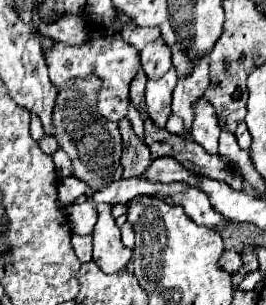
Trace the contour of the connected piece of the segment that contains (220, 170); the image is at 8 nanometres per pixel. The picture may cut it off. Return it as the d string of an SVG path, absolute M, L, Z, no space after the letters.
M139 107L139 113L145 121L145 143L151 149L151 159L155 157L173 157L177 159L185 169L193 173L201 173L209 179L217 179L221 183L227 183L229 187L241 191L243 179L233 171L233 165L223 161L219 155L207 153L199 143L181 139L179 135L171 135L165 129L159 129L145 113L145 107Z

